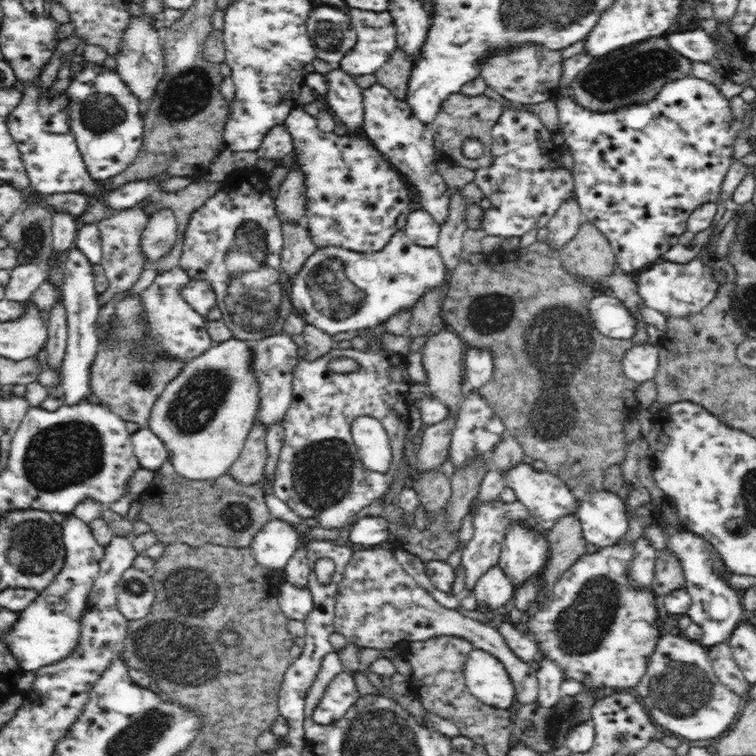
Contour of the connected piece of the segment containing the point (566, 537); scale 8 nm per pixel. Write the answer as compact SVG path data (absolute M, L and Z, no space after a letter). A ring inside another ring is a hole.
M572 513L560 518L546 531L546 539L550 541L550 556L540 576L544 583L552 587L580 556L588 554L587 540L582 534L579 518Z

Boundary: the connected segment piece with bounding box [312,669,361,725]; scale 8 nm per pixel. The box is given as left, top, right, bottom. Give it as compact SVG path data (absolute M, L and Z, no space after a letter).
M348 669L343 670L331 680L323 697L314 709L312 719L316 724L328 725L341 720L352 704L360 698L354 675Z

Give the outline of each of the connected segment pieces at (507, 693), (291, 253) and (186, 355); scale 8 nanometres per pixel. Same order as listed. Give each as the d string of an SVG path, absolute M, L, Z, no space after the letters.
M472 649L463 673L468 690L488 706L507 709L516 702L516 689L505 666L493 654Z
M304 221L282 223L283 247L281 250L281 270L284 280L290 280L302 268L306 259L319 248L312 241Z
M178 266L156 275L154 281L140 294L144 305L144 316L148 320L147 356L170 355L176 359L190 360L200 356L216 343L208 336L205 316L190 308L182 295L184 284L190 275Z

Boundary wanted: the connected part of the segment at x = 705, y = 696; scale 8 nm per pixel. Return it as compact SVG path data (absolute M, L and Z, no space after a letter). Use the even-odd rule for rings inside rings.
M682 633L660 636L636 692L657 731L676 736L676 740L720 740L745 702L718 680L707 647Z

